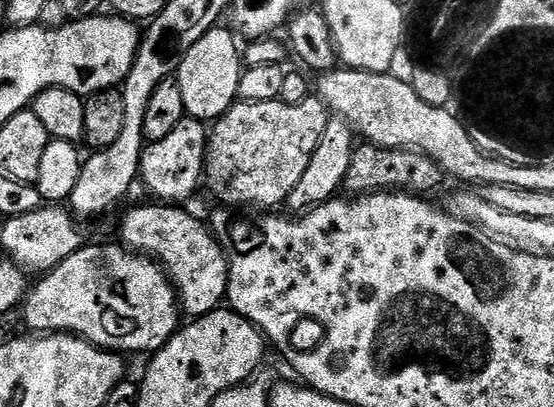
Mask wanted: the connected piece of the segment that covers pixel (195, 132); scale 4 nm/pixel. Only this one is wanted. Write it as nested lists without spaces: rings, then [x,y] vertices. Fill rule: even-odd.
[[[185,117],[163,140],[147,143],[140,157],[142,186],[164,204],[184,204],[206,174],[209,127],[199,118]]]

